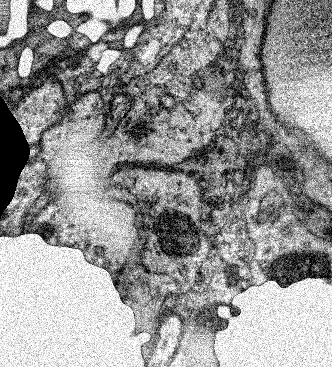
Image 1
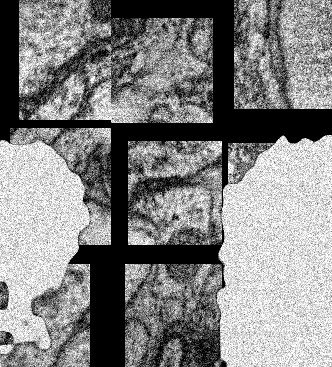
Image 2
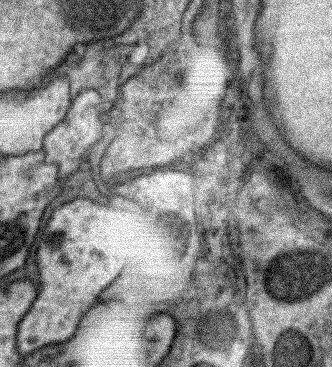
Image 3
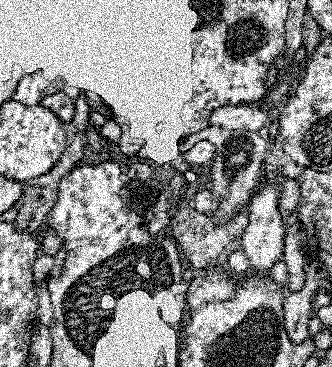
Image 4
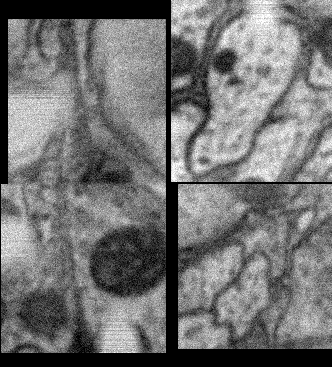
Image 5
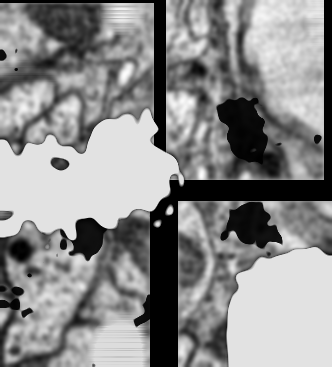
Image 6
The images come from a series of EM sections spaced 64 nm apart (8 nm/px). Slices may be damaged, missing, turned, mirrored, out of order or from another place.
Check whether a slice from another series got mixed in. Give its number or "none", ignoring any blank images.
4

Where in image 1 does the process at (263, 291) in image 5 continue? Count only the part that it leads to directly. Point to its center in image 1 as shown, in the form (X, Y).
(83, 125)

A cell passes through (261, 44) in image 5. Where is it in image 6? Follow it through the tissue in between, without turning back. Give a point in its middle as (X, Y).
(48, 258)

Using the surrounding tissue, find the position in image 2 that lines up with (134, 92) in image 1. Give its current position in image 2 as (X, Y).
(127, 99)

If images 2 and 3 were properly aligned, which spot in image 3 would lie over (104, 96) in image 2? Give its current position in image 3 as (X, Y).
(86, 109)

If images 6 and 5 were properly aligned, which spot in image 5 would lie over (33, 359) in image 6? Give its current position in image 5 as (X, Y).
(222, 168)

